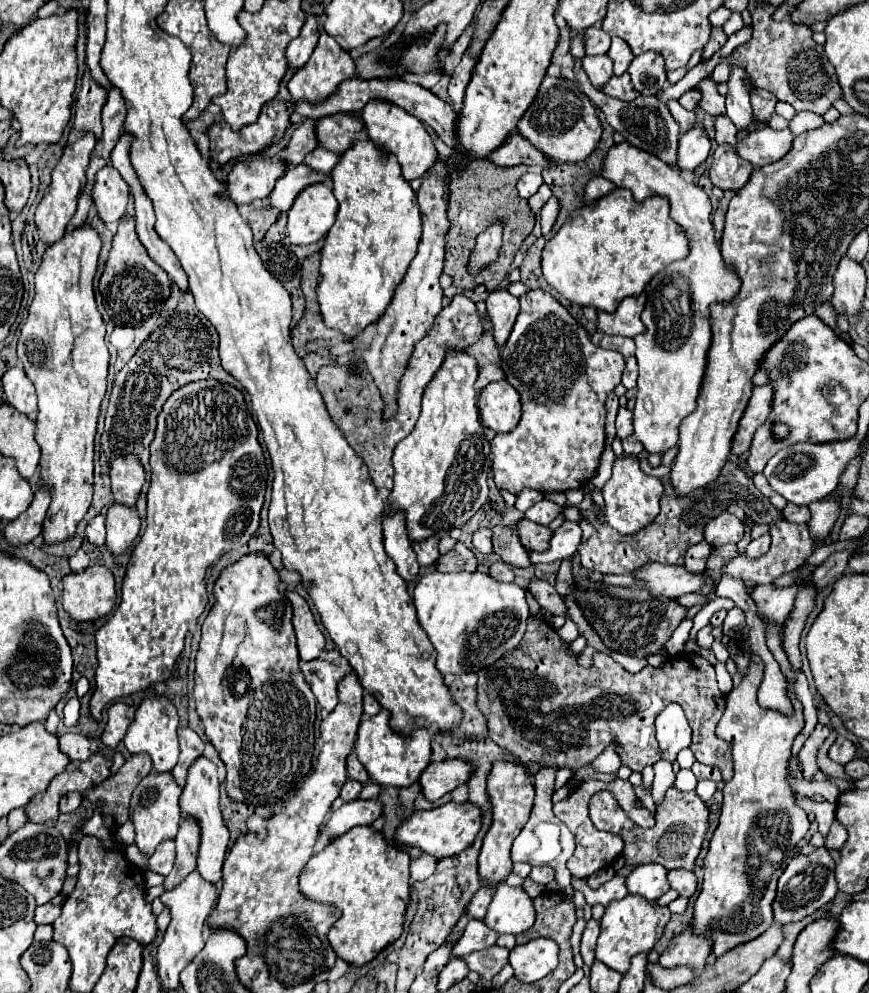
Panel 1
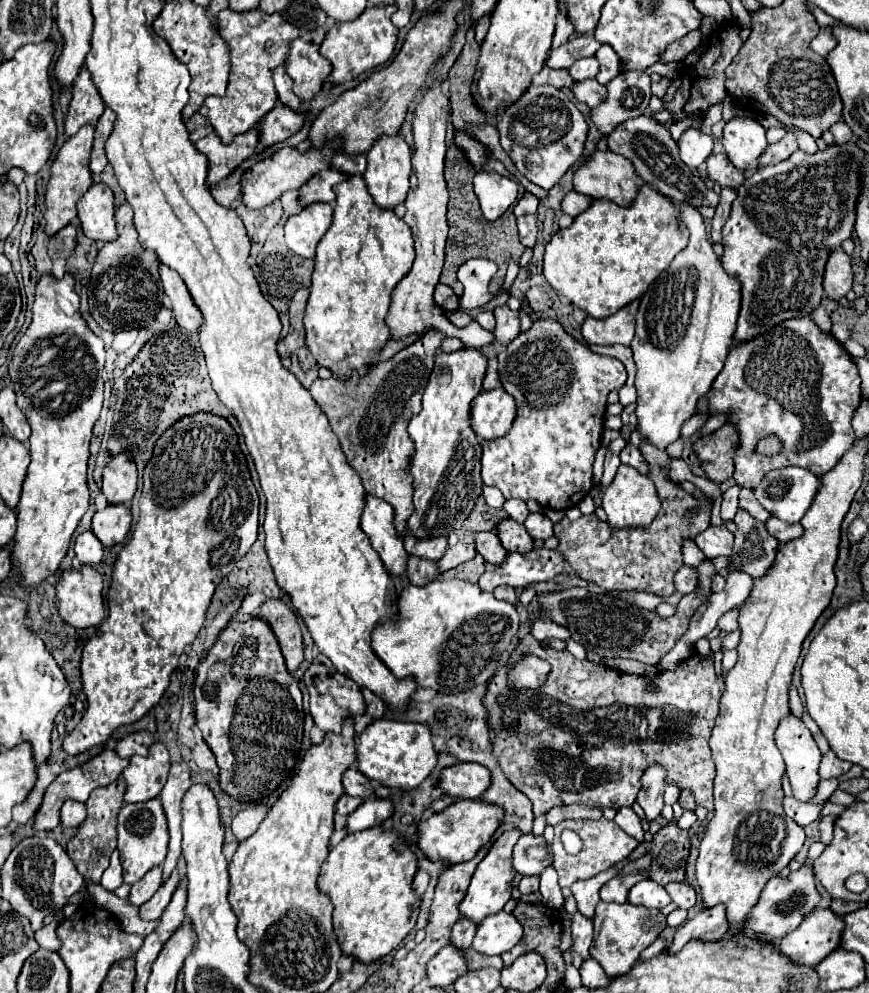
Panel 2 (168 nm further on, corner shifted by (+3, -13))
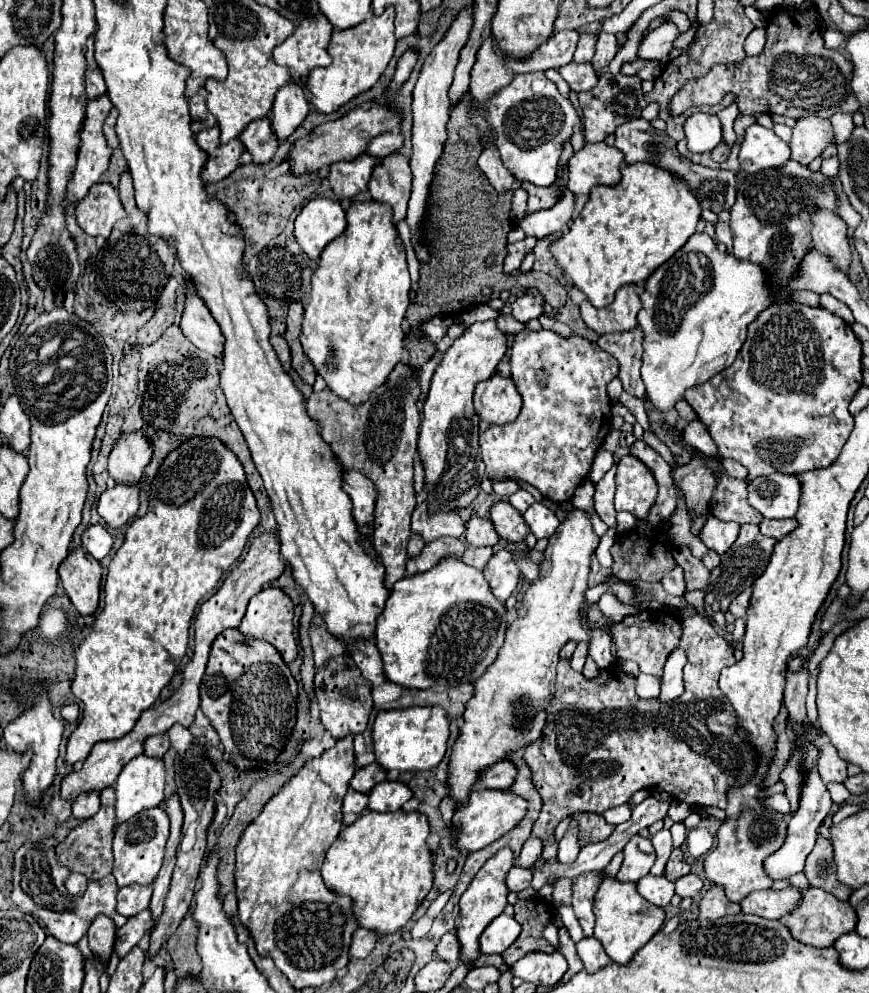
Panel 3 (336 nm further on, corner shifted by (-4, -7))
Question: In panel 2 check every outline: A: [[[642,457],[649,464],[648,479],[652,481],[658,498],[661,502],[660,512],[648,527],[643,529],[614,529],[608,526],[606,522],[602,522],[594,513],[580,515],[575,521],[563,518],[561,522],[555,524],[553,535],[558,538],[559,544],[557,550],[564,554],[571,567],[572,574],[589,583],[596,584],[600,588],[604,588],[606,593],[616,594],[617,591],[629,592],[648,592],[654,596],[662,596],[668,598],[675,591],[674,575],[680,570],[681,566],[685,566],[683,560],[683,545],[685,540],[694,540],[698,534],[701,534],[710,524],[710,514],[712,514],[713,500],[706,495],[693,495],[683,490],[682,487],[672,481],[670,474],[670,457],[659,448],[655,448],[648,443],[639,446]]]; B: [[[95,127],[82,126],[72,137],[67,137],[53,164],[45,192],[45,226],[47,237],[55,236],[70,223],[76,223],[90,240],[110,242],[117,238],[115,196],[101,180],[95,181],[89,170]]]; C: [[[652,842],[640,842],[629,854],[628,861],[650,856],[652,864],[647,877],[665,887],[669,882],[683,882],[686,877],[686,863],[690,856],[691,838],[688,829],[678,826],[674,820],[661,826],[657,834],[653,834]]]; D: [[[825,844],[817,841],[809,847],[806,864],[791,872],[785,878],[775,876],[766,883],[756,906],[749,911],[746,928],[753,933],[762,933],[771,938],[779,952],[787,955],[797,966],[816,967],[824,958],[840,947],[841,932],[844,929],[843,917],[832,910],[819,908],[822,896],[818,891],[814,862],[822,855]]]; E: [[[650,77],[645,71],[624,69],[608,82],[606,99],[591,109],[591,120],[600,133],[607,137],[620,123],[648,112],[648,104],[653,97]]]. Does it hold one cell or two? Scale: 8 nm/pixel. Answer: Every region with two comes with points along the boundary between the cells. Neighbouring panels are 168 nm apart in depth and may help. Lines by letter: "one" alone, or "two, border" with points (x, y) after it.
A: one
B: two, border (95, 181), (76, 203), (77, 222)
C: one
D: two, border (817, 907), (794, 929), (784, 934), (775, 942)
E: one

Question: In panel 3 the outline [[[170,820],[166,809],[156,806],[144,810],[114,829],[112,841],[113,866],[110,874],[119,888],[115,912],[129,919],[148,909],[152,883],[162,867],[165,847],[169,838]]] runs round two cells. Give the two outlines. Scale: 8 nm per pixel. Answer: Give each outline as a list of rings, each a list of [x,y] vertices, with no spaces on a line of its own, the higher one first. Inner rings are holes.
[[[160,806],[144,810],[115,827],[112,841],[114,860],[110,874],[115,877],[119,889],[131,885],[152,885],[162,867],[169,830],[169,817],[166,809]]]
[[[131,885],[120,888],[116,895],[115,912],[129,919],[139,912],[148,909],[152,896],[152,885],[139,887]]]

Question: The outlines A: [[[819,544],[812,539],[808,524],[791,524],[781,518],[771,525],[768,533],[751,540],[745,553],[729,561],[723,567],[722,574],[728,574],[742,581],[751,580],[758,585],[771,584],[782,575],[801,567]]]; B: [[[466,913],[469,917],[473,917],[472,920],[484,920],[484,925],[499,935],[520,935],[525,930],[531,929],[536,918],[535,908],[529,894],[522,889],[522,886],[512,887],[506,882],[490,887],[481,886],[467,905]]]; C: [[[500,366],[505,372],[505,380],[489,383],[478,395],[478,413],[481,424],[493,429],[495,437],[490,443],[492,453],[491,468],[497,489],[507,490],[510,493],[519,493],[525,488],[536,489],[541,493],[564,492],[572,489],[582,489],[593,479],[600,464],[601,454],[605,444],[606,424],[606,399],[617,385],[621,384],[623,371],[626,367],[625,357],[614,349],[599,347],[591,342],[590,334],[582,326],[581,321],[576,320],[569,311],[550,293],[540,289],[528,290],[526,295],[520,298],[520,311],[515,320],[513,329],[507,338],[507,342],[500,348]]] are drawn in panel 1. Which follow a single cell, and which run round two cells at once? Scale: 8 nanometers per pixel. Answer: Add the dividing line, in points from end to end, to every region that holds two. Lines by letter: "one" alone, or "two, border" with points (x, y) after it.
A: two, border (768, 532), (770, 542), (768, 551), (765, 554), (756, 559), (749, 559), (743, 554)
B: two, border (496, 886), (486, 908), (484, 919)
C: two, border (505, 380), (519, 395), (521, 414), (516, 425), (506, 432), (499, 432), (497, 434)

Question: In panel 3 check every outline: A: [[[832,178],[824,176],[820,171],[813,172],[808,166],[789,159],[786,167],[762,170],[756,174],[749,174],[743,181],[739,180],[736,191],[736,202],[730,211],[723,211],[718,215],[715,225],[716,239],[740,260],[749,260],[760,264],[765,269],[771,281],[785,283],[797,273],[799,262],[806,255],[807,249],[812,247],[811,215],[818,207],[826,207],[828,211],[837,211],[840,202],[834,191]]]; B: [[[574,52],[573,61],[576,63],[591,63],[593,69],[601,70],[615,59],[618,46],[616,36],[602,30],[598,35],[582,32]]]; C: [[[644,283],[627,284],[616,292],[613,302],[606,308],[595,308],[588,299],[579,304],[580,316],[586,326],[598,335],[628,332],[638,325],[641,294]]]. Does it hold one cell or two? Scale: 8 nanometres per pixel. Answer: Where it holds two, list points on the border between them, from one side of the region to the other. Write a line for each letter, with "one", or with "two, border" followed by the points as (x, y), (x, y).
A: two, border (730, 211), (729, 228), (732, 252)
B: two, border (598, 35), (594, 49), (590, 62)
C: one

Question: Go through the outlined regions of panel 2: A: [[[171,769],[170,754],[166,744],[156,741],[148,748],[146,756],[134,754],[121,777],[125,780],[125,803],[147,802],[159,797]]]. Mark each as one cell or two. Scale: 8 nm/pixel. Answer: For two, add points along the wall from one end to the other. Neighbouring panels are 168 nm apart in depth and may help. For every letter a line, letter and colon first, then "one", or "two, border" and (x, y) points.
A: one

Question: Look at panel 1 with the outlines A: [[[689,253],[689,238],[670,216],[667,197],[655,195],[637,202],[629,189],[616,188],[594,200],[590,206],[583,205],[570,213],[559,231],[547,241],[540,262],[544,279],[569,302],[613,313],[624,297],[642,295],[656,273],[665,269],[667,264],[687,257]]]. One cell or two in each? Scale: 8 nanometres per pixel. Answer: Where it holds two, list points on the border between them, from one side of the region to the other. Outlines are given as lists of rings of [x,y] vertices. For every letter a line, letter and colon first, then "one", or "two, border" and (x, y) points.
A: one

